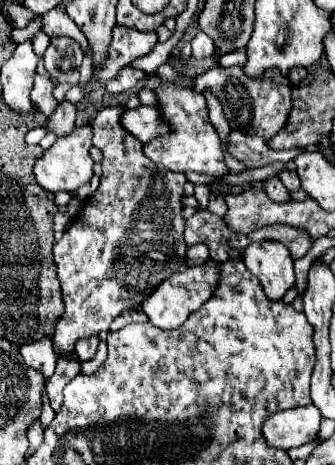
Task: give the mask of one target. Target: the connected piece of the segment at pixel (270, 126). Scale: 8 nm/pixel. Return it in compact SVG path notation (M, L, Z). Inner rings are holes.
M216 66L196 78L196 88L200 92L210 90L220 100L232 130L240 130L248 136L260 136L264 140L270 140L284 128L292 110L292 84L284 76L278 76L276 80L248 80L240 66Z

